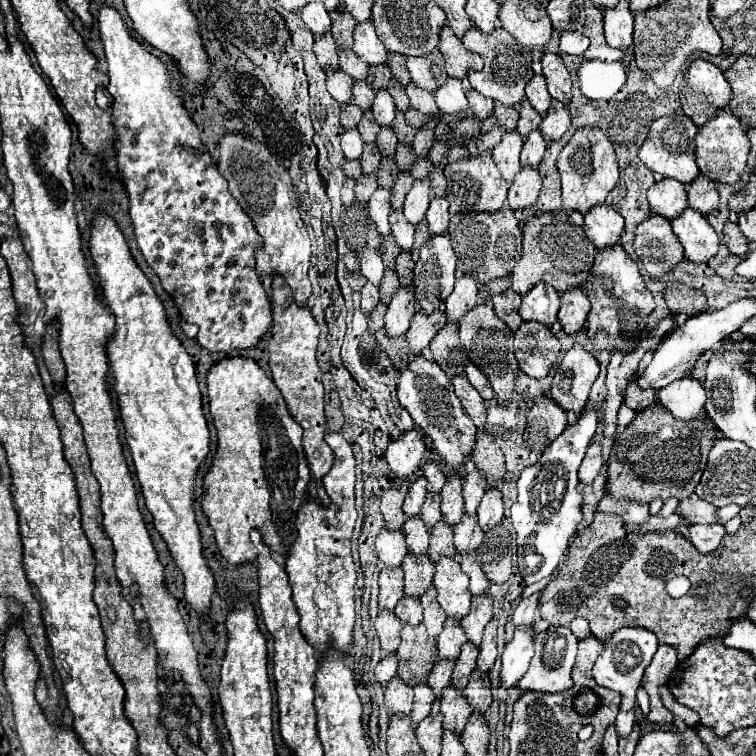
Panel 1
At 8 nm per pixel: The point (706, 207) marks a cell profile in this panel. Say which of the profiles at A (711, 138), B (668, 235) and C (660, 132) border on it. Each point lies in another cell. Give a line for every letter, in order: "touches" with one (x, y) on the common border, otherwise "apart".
A: touches (708, 178)
B: apart
C: touches (692, 180)

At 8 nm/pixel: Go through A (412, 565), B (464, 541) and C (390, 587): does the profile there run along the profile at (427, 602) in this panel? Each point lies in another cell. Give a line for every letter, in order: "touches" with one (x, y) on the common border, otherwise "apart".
A: touches (425, 591)
B: apart
C: apart

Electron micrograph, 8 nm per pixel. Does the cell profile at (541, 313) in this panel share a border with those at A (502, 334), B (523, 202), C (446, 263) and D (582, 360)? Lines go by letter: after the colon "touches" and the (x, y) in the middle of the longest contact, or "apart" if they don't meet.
A: apart
B: apart
C: apart
D: apart

